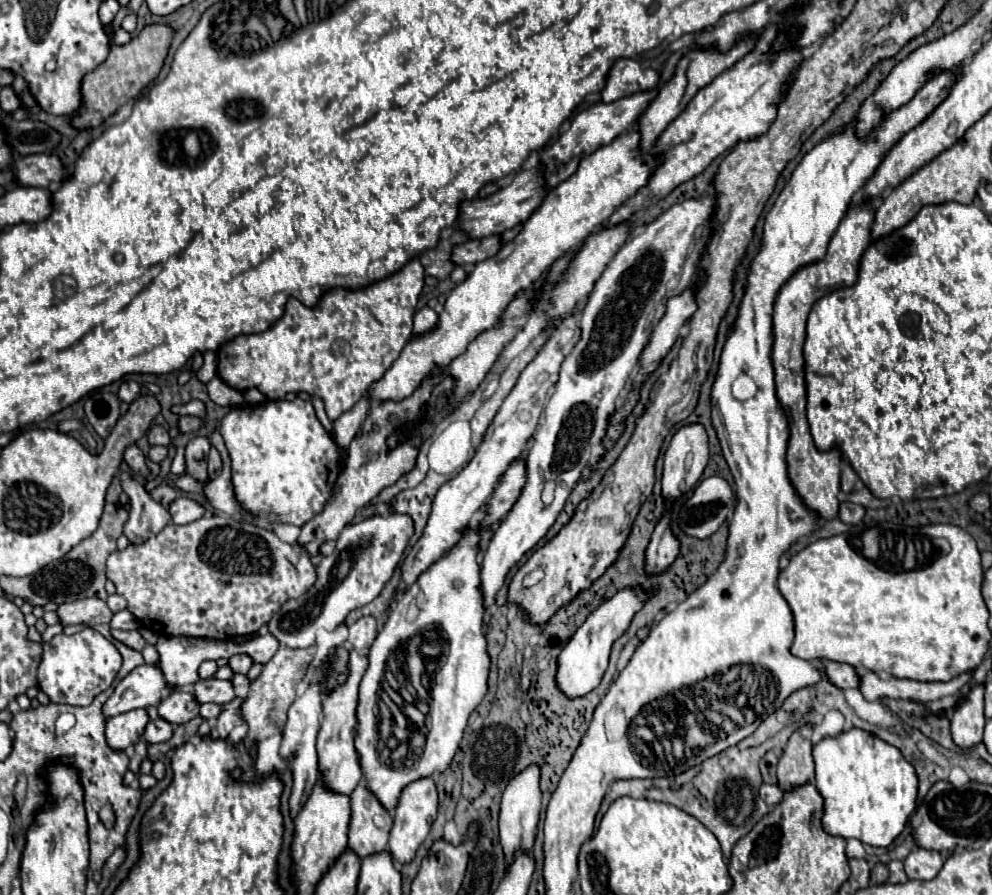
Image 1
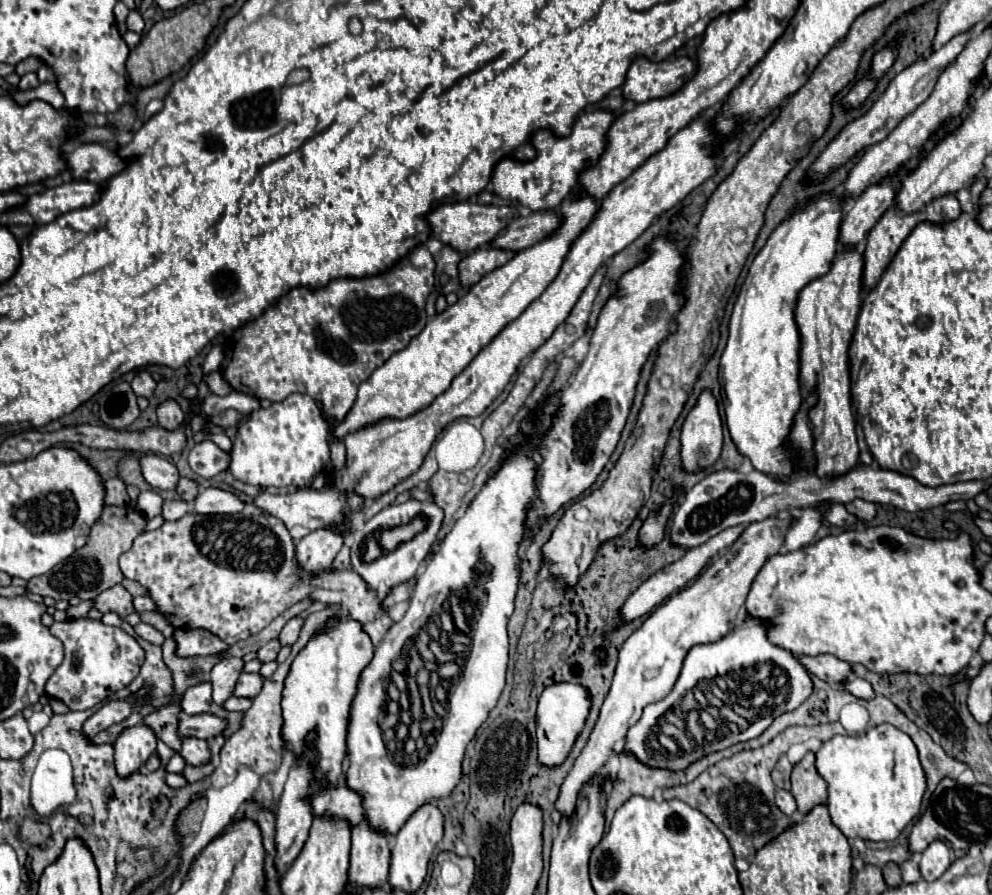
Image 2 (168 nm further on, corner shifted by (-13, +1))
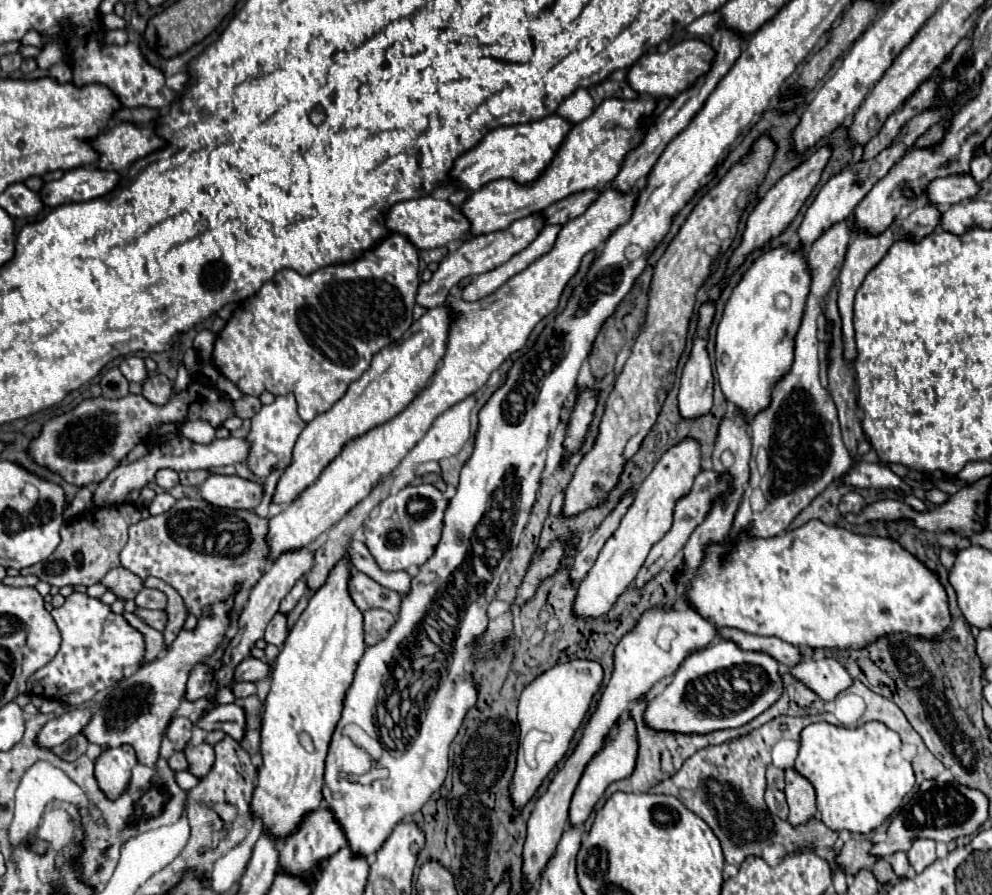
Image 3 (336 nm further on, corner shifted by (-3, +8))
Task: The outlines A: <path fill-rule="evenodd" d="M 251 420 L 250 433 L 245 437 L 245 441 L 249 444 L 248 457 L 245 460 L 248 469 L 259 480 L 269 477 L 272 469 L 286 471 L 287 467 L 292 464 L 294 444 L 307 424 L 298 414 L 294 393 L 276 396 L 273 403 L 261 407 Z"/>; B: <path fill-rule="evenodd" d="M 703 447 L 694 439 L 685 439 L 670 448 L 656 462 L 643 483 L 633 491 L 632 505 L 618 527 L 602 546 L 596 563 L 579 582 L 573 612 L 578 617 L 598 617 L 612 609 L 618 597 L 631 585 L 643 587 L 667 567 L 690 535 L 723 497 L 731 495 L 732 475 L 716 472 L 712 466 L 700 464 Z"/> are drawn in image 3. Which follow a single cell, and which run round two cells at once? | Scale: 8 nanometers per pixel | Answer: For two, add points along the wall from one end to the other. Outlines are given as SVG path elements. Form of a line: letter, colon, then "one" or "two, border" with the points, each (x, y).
A: one
B: two, border (702, 465), (688, 491), (675, 501), (670, 527), (649, 549), (632, 584)

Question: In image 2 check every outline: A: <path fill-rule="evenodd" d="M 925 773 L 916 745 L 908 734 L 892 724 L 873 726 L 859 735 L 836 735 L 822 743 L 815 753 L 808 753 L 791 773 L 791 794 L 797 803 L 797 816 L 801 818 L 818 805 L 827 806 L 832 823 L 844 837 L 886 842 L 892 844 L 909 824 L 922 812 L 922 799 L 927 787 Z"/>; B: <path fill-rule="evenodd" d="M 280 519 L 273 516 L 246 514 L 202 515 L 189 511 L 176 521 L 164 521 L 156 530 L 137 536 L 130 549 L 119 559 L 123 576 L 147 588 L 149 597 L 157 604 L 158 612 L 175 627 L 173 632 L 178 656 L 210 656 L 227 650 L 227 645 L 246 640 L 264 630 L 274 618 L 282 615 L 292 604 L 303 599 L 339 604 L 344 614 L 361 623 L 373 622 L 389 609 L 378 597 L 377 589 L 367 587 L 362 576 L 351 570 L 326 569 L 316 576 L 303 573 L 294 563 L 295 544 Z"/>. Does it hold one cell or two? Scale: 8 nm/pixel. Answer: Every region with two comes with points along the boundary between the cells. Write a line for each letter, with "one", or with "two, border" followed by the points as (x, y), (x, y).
A: two, border (815, 753), (815, 770), (825, 781), (826, 785), (826, 804)
B: two, border (175, 629), (177, 627), (202, 628), (211, 631), (227, 644)

